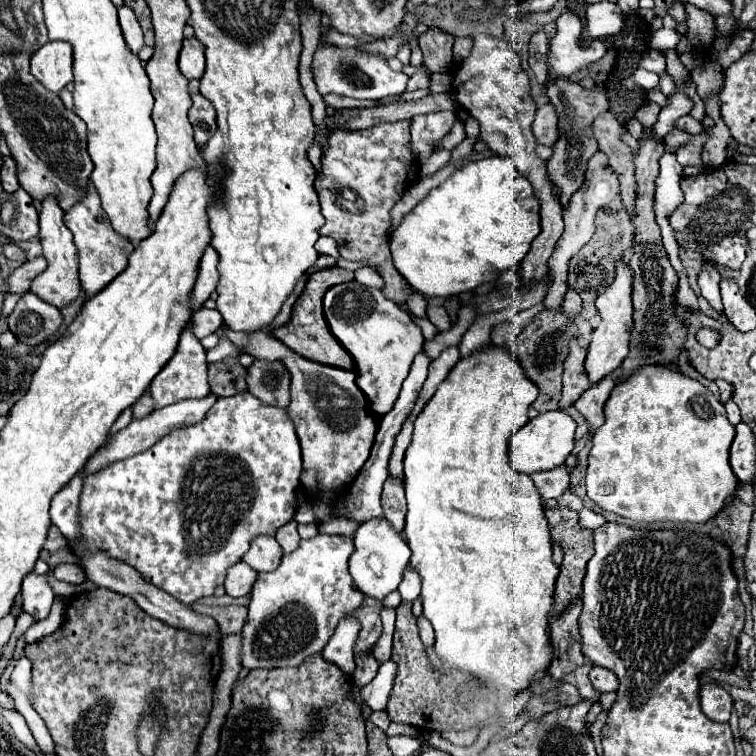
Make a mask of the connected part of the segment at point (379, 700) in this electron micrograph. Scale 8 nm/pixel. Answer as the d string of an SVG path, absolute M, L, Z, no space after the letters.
M394 660L380 662L376 678L362 688L362 698L372 710L384 710L386 708L388 696L390 696L392 686L394 686L396 670L398 670L398 666L394 664Z

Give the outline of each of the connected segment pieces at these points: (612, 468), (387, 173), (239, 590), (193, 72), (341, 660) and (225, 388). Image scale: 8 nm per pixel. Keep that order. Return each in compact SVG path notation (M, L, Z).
M646 366L642 370L636 370L630 378L626 378L624 382L618 382L604 406L604 414L606 414L606 422L594 432L592 438L592 450L588 456L588 470L586 470L586 490L588 490L588 498L594 500L600 508L614 512L622 518L630 518L634 522L692 522L692 524L702 524L708 522L710 518L714 518L726 504L728 496L734 496L736 486L738 486L738 478L732 472L730 466L730 446L734 440L734 426L728 422L728 418L724 416L724 404L706 388L702 386L698 380L692 380L684 374L672 372L668 368L658 368L658 366Z
M400 120L362 132L330 132L328 144L322 148L322 168L314 182L322 216L326 218L320 236L334 238L344 260L368 262L384 278L382 294L400 306L406 304L414 290L392 266L388 230L392 226L390 210L402 198L404 190L418 182L418 164L404 150L404 144L410 142L410 124L412 120Z
M240 560L226 574L226 582L224 582L226 594L230 594L230 596L246 596L246 594L250 594L256 576L258 576L258 572L254 572L254 568L250 568L246 562Z
M186 38L184 46L180 50L180 58L178 58L178 66L180 72L188 78L202 78L204 70L206 70L206 60L204 60L204 44L196 38Z
M343 618L338 623L334 636L330 638L326 648L322 650L322 656L326 660L334 662L336 666L340 666L342 672L350 678L356 668L354 652L352 652L352 644L354 644L356 636L358 636L358 622L354 618Z
M226 358L226 360L214 362L214 364L208 366L208 382L210 382L212 392L214 392L218 398L242 394L242 392L246 392L246 368L240 366L238 358Z

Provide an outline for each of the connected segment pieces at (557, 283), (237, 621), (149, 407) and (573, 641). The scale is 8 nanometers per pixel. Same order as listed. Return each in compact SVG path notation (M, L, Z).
M600 150L590 158L590 164L588 164L588 170L586 170L586 184L582 184L582 188L570 198L570 208L564 208L562 214L564 214L564 224L566 224L566 230L564 234L558 238L556 242L556 248L548 260L548 274L550 274L550 288L548 288L548 294L544 298L544 308L546 310L556 310L560 312L562 310L562 304L564 304L564 296L566 296L566 290L568 290L568 282L566 282L566 276L568 276L568 262L570 258L592 238L594 234L594 216L598 212L598 208L606 206L614 196L620 194L620 186L618 186L618 176L614 172L614 168L608 164L608 156L602 154Z
M195 602L192 604L192 608L200 614L214 616L214 620L218 622L222 634L240 632L244 622L246 622L246 616L248 616L246 606L202 606L199 602Z
M148 394L140 396L140 398L138 398L138 402L132 406L132 414L134 414L134 418L148 416L152 410L154 410L154 404L152 404L152 398L150 398Z
M582 598L574 600L554 624L550 624L550 636L554 646L554 658L550 662L548 674L554 680L562 680L574 668L582 666L586 658L582 656L582 636L578 628L578 620L582 614Z

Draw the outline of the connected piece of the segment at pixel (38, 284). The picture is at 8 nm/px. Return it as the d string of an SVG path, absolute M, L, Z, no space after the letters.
M46 196L46 200L42 202L42 210L40 210L40 244L44 248L44 256L48 260L48 268L40 276L36 276L32 280L32 286L30 286L30 290L36 296L40 296L48 304L54 304L56 308L62 308L64 304L72 302L78 296L78 292L80 292L78 254L76 254L76 246L72 242L70 230L62 222L62 214L64 212L58 206L56 198L54 196Z

